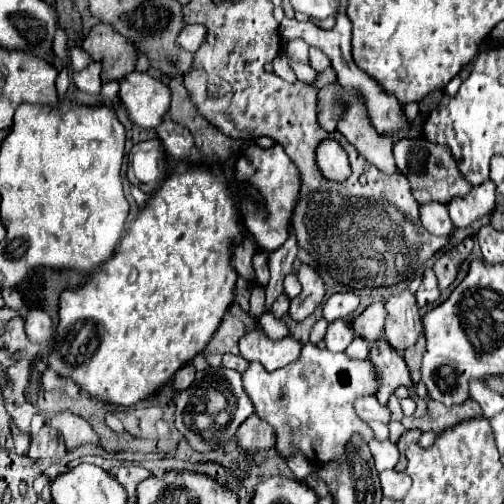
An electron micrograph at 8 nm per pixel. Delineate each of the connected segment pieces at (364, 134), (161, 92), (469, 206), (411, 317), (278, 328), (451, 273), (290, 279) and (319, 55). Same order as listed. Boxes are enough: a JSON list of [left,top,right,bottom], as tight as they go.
[[337,94,397,174],[119,72,171,130],[449,180,495,228],[385,290,423,352],[259,312,287,340],[433,238,473,290],[285,272,301,300],[309,48,329,70]]

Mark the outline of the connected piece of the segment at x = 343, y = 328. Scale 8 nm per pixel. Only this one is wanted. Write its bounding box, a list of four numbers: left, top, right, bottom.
[325,320,355,352]

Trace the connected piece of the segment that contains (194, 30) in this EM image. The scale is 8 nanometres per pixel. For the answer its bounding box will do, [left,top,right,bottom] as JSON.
[179,24,205,52]

